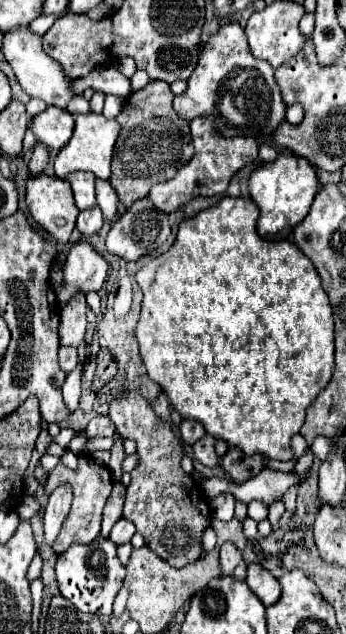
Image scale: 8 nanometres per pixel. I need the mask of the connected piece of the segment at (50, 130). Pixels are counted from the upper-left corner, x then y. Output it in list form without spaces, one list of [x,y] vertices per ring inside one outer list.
[[[48,106],[42,114],[38,114],[32,122],[32,130],[40,142],[44,142],[52,150],[60,150],[72,138],[74,116],[68,110],[60,110]]]

